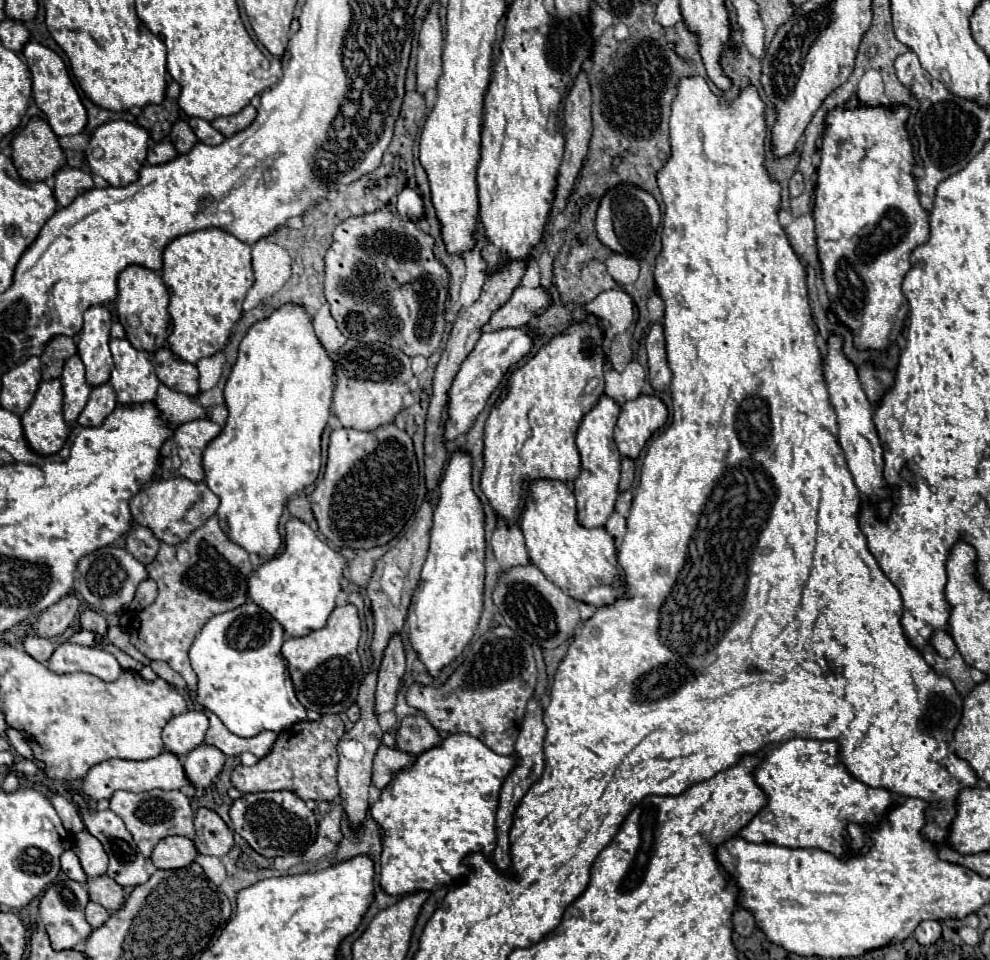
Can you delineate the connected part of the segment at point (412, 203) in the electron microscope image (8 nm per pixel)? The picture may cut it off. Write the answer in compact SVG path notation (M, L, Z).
M404 188L398 194L398 214L412 222L420 220L422 218L422 198L414 190Z

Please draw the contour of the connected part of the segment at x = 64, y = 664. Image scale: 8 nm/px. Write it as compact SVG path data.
M70 642L56 646L46 666L56 674L70 674L70 672L94 674L104 682L116 680L122 672L118 660L110 652L98 648L86 648Z

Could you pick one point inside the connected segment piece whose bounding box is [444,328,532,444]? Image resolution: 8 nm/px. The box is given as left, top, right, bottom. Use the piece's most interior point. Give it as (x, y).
(495, 352)

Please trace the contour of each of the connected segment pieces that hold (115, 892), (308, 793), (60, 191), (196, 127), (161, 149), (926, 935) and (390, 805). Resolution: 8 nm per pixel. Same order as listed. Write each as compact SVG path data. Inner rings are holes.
M96 876L92 880L86 880L86 886L90 900L104 906L110 912L116 912L124 904L124 888L108 876Z
M328 714L318 722L298 722L278 734L274 748L254 766L238 766L232 770L232 786L240 792L264 792L264 790L290 790L302 800L334 800L338 796L338 752L336 744L344 736L344 724L340 716Z
M62 168L54 174L54 198L58 206L68 206L76 196L94 188L92 176L78 168Z
M190 118L188 124L190 124L190 128L194 130L194 134L198 136L200 142L204 142L208 146L216 146L216 144L222 144L224 142L224 136L218 130L214 130L210 126L210 122L206 122L202 118Z
M166 140L166 142L152 144L152 146L148 148L148 158L146 158L146 162L148 162L148 164L164 164L164 162L174 160L176 156L178 156L178 152L176 152L174 144Z
M928 920L928 922L920 922L914 936L920 944L934 944L942 935L942 927L940 921Z
M450 734L436 748L428 748L416 756L416 762L402 768L394 780L382 790L380 800L370 806L372 818L382 830L382 854L380 854L380 886L390 896L404 896L418 890L432 890L462 880L468 868L462 866L462 858L468 852L492 854L496 848L496 808L504 778L516 766L514 756L500 756L478 738L468 734Z

